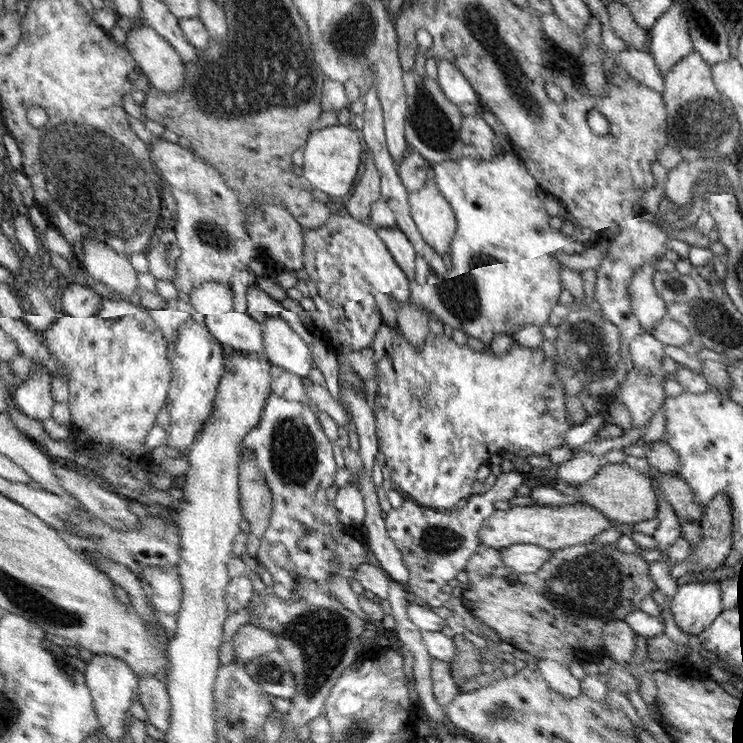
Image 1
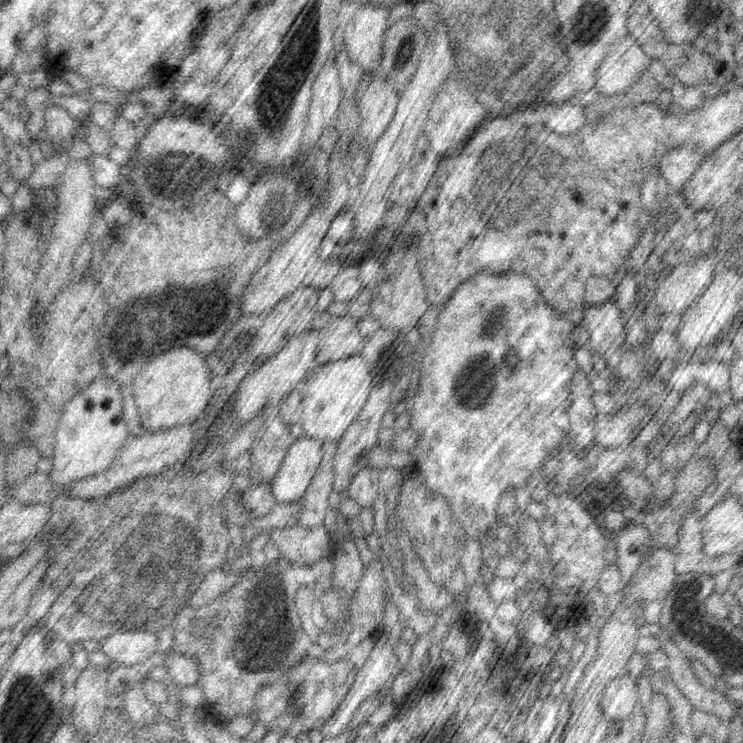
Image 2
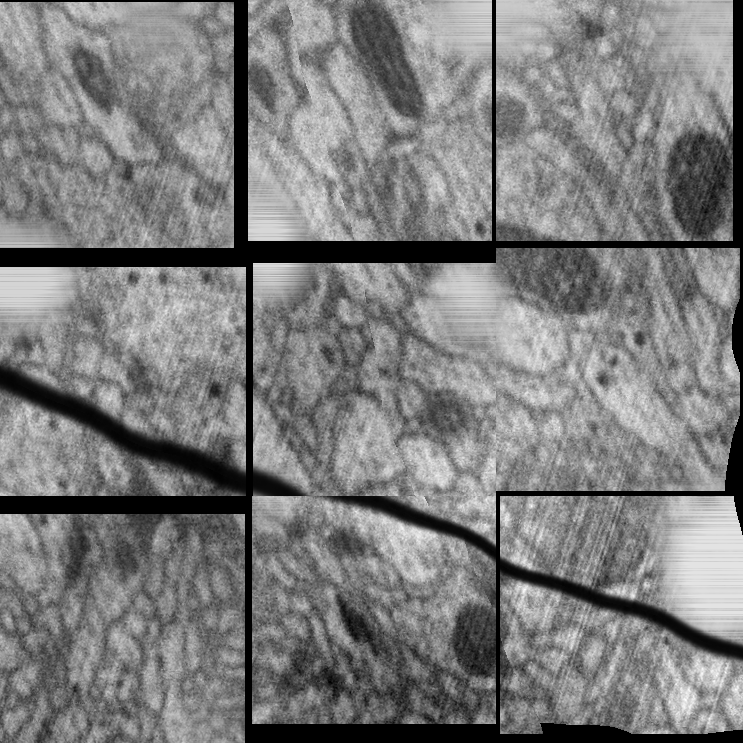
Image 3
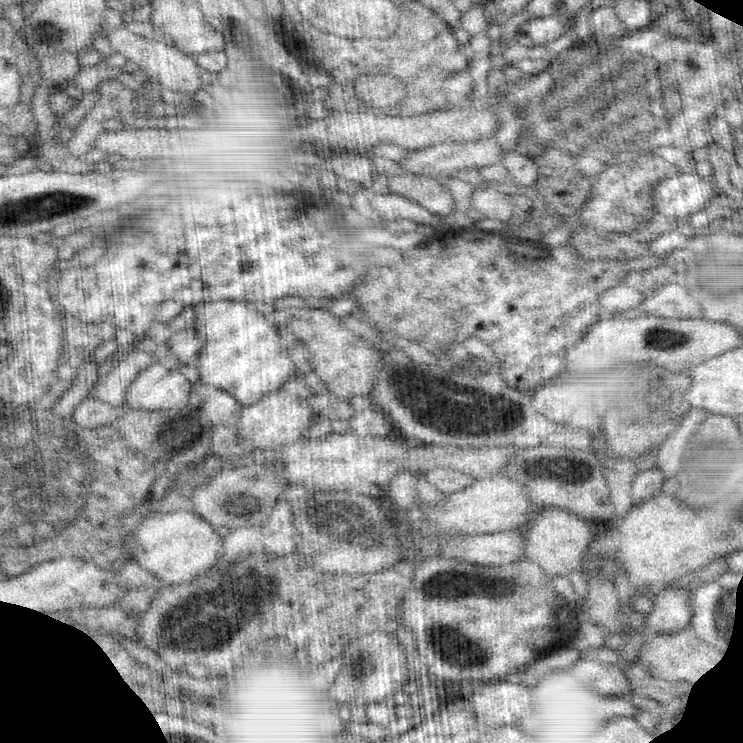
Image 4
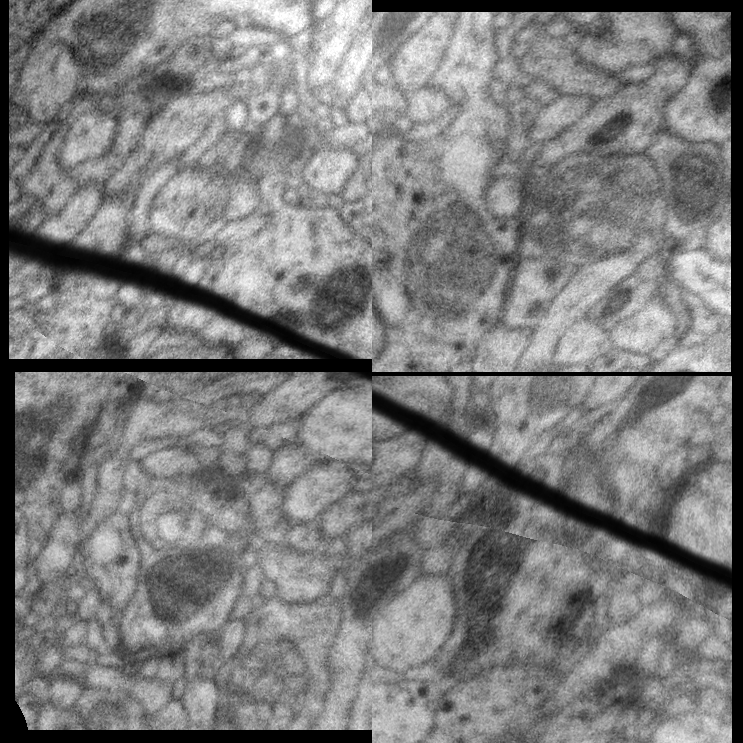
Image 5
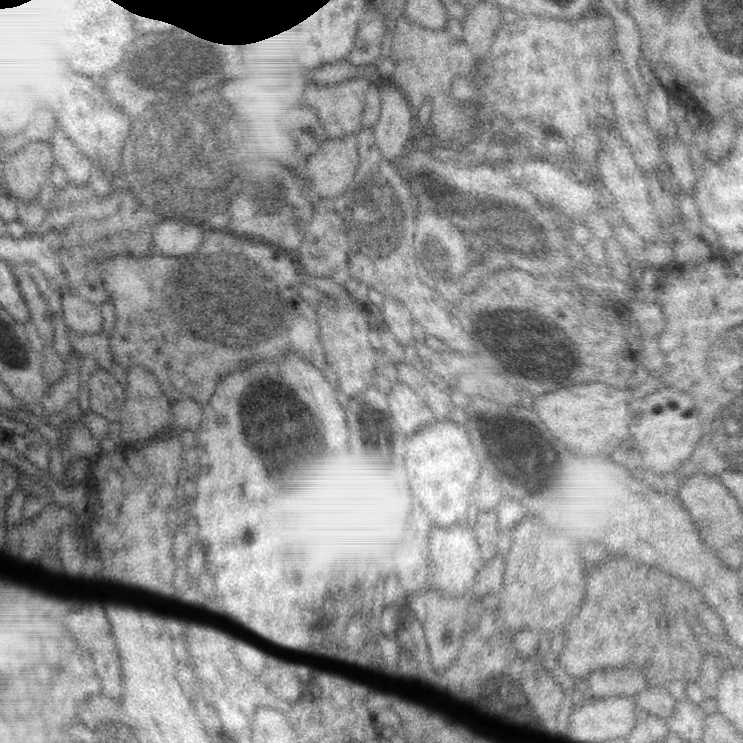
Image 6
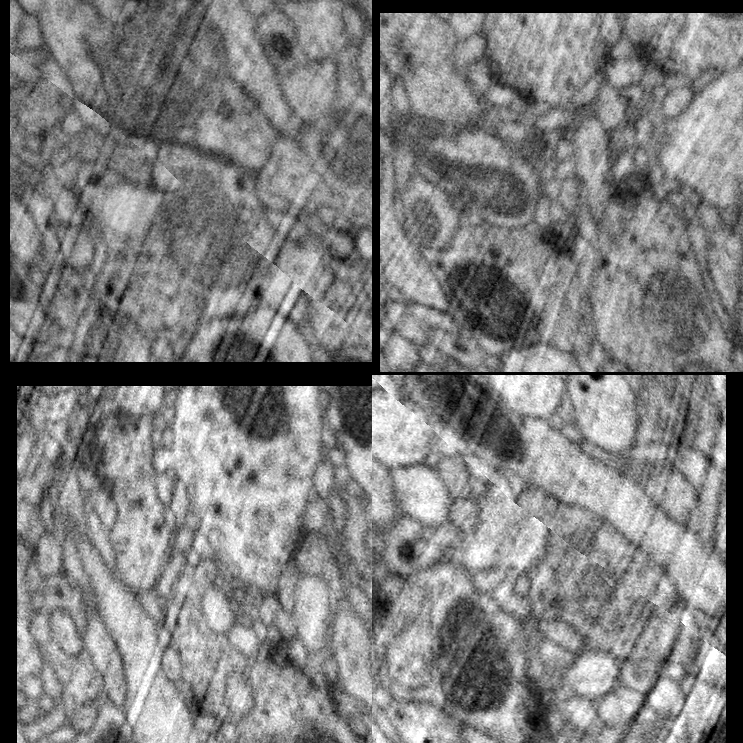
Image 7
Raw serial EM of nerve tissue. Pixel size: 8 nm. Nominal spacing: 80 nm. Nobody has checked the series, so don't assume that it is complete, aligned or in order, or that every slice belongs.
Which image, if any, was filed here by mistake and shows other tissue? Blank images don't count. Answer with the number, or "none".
1

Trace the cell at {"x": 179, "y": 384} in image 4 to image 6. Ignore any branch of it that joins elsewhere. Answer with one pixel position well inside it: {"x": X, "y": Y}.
{"x": 453, "y": 560}

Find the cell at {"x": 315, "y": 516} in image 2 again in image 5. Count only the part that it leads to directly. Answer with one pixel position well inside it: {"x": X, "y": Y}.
{"x": 290, "y": 460}

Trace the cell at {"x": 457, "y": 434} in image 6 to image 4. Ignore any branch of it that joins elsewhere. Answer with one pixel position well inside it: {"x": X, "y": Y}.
{"x": 239, "y": 352}

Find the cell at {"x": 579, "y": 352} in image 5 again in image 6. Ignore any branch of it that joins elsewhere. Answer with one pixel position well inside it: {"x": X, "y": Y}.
{"x": 331, "y": 169}

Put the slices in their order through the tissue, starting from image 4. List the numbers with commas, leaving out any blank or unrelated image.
4, 3, 2, 5, 7, 6

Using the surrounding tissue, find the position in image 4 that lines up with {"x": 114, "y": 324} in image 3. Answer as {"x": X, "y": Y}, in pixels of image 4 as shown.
{"x": 500, "y": 241}

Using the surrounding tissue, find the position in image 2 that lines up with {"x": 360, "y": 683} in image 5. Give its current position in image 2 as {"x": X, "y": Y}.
{"x": 124, "y": 478}

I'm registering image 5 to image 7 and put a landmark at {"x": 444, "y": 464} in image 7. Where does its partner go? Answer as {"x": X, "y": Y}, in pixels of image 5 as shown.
{"x": 358, "y": 496}

